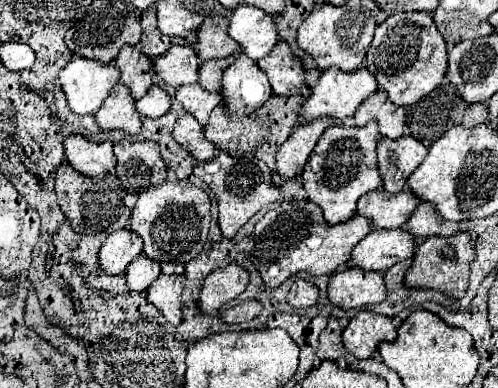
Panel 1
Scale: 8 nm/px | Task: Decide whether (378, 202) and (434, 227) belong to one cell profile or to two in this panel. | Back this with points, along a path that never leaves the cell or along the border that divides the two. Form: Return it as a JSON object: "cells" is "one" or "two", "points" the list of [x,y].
{"cells":"two","points":[[403,228],[405,222],[409,219],[410,213],[413,213],[413,210],[421,202]]}

